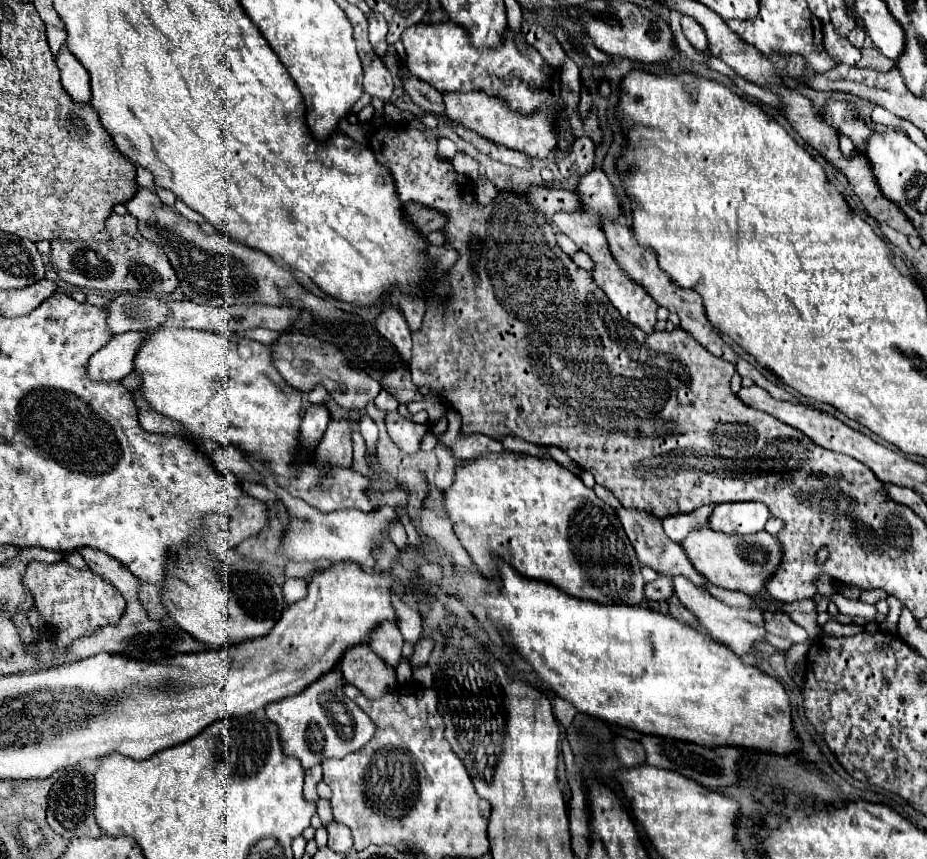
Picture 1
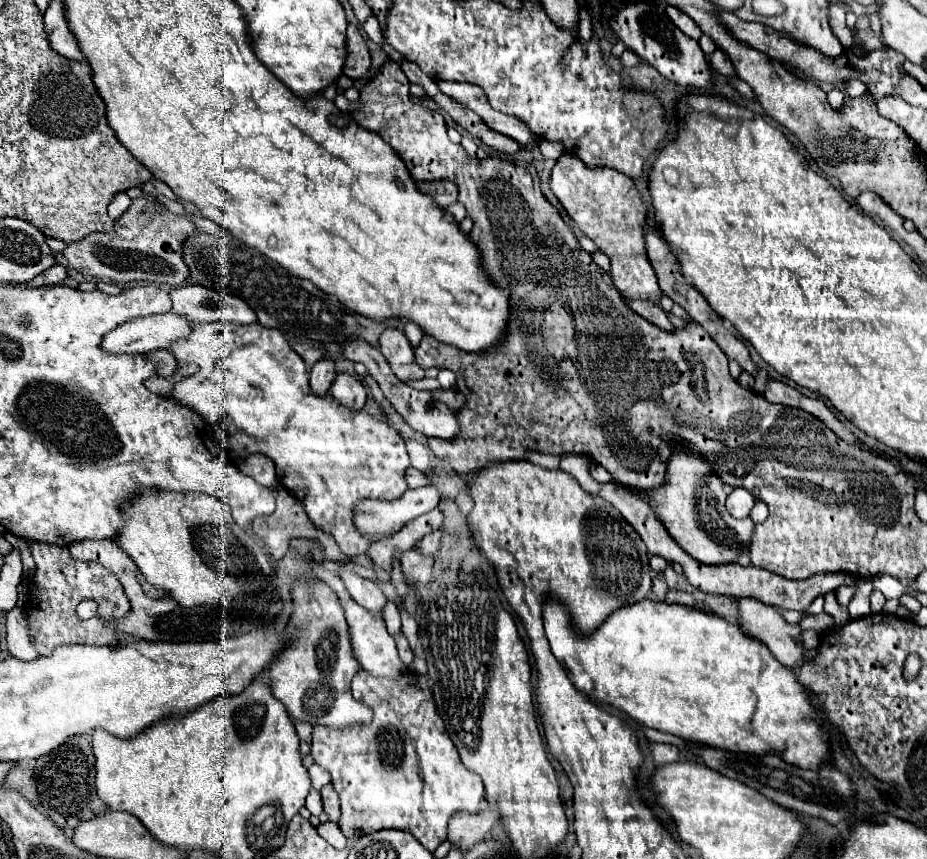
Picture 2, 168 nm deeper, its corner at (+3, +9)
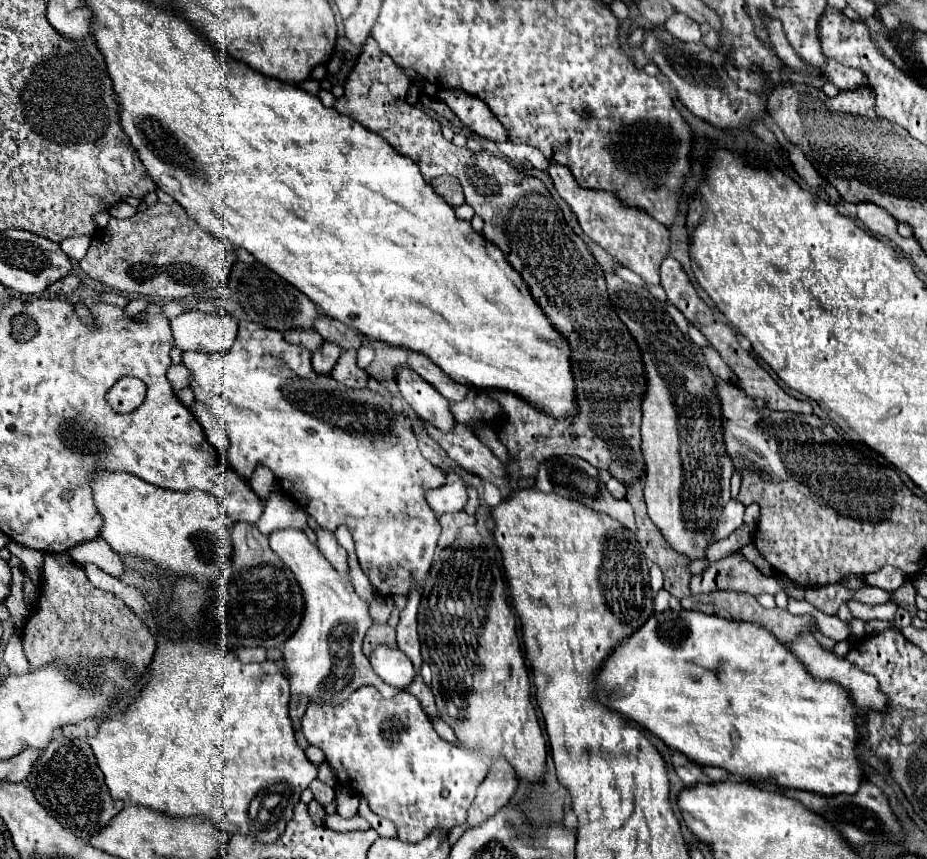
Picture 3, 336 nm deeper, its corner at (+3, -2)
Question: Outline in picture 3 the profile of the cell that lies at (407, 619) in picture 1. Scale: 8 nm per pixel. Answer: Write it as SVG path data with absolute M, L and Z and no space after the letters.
M457 479L453 483L447 483L439 489L427 491L427 503L435 511L435 515L443 513L457 513L463 511L467 505L467 483L463 479Z

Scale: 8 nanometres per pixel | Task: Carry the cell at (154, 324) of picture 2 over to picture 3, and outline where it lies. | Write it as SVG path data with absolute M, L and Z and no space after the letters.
M187 311L185 315L179 315L171 319L171 329L173 329L173 345L181 347L181 351L205 351L205 353L215 353L215 351L227 351L237 337L237 319L229 313L223 311L223 315L203 315L201 311Z

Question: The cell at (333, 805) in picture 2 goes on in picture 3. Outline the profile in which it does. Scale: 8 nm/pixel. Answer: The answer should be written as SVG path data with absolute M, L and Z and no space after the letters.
M313 779L309 787L311 787L311 791L313 791L315 799L317 799L321 805L329 805L329 803L333 801L333 797L335 797L335 789L333 789L333 787L329 787L327 783L319 781L319 779Z

